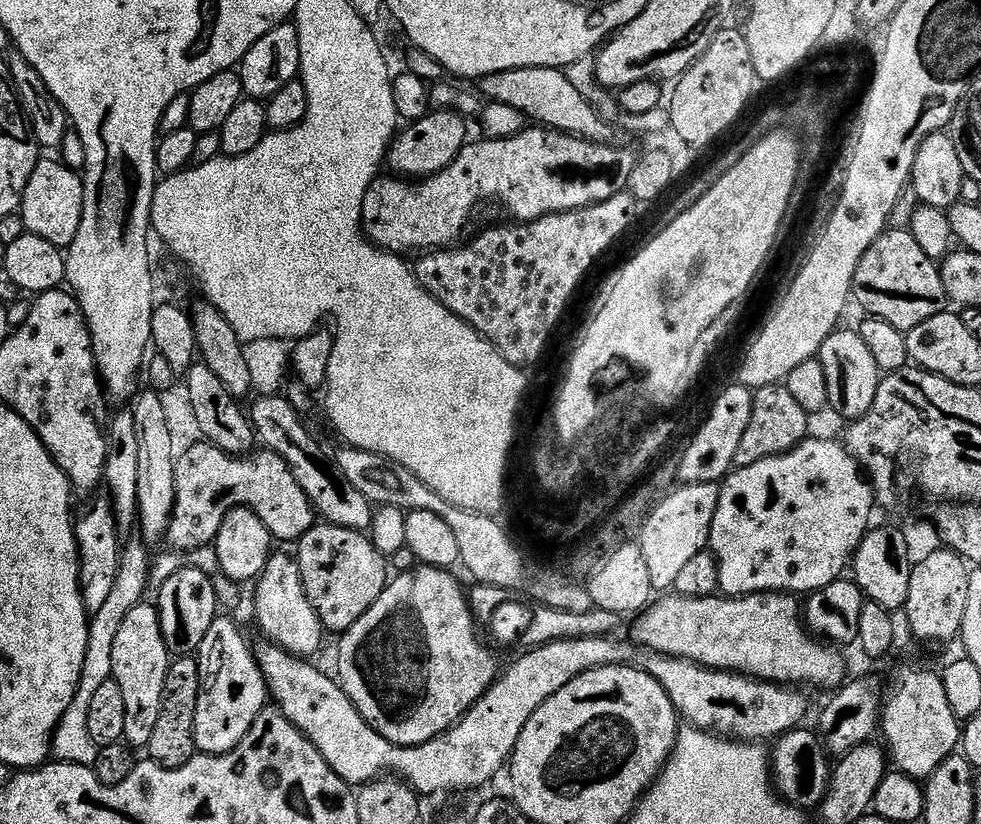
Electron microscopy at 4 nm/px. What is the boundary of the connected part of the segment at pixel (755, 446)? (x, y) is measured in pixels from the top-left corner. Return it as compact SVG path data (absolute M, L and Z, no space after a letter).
M783 383L767 384L755 389L752 394L750 426L746 426L742 442L738 442L738 454L734 454L735 467L754 466L754 462L762 462L771 456L780 456L783 452L792 451L809 435L808 420L810 414Z

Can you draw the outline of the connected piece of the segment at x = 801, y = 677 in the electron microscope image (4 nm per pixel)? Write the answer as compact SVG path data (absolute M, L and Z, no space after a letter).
M752 592L748 596L731 598L725 598L720 594L698 598L679 594L668 595L672 596L666 597L665 600L657 599L639 617L641 620L636 626L634 637L637 645L664 655L681 656L684 660L692 660L706 668L731 670L760 680L777 682L782 686L825 684L826 687L832 688L831 690L836 690L845 683L843 658L838 653L831 652L836 650L817 642L809 635L802 623L802 612L798 604L796 608L795 595L782 592Z

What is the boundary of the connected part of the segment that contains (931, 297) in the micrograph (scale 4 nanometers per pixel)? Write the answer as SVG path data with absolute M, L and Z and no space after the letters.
M885 230L866 250L858 262L852 279L852 296L872 318L895 321L896 296L904 300L916 300L916 320L928 320L934 314L945 311L949 303L937 261L926 256L911 233Z

